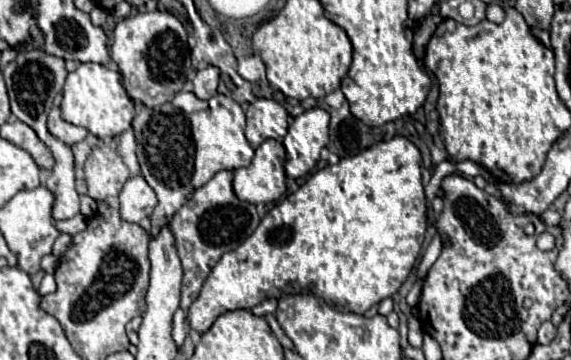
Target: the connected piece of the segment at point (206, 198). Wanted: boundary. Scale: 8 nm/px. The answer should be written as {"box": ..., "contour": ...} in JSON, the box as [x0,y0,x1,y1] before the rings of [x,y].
{"box":[172,171,260,311],"contour":[[[220,171],[216,173],[208,183],[198,187],[194,195],[176,211],[172,217],[172,231],[176,237],[178,255],[182,261],[182,301],[180,307],[186,311],[196,297],[200,295],[202,283],[206,281],[212,267],[218,263],[218,259],[234,251],[240,243],[244,243],[254,229],[258,227],[260,219],[256,213],[256,205],[240,201],[232,191],[232,171]]]}

